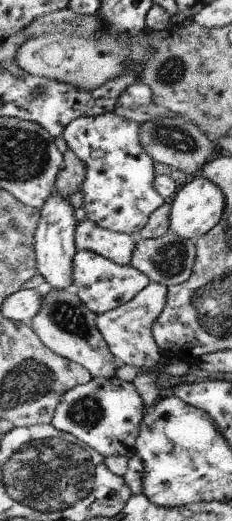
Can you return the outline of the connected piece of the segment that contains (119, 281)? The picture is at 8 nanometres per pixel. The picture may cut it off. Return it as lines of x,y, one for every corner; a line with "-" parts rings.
76,251
72,257
71,279
73,290
81,303
98,316
122,303
127,303
148,284
143,273
130,265
117,265
92,251

